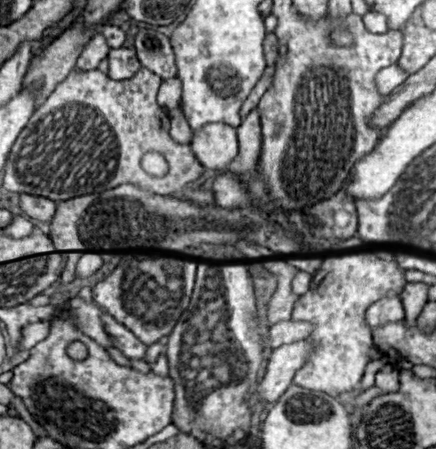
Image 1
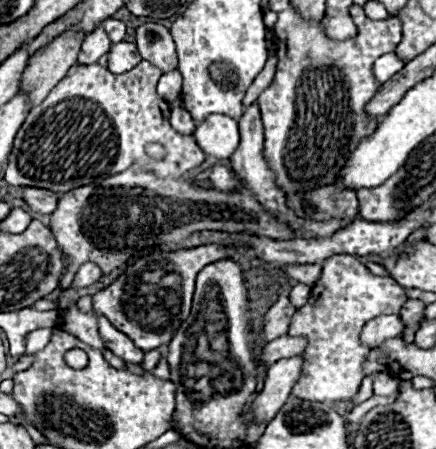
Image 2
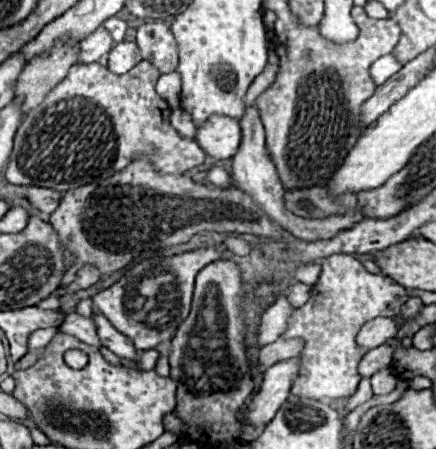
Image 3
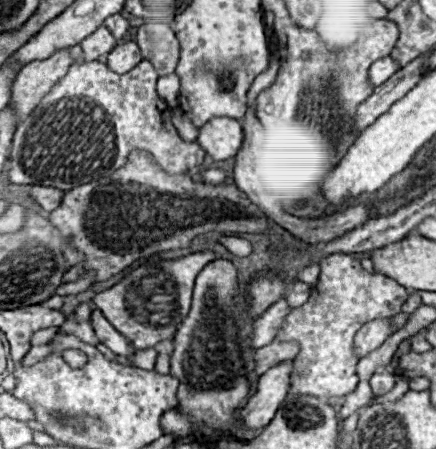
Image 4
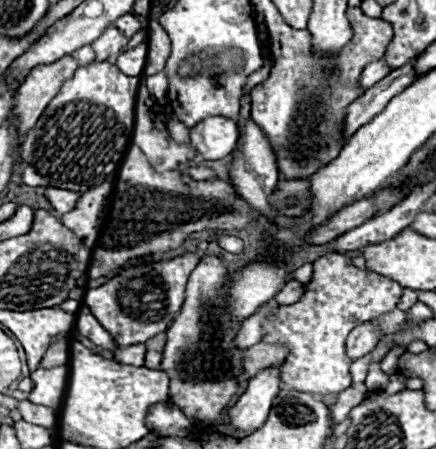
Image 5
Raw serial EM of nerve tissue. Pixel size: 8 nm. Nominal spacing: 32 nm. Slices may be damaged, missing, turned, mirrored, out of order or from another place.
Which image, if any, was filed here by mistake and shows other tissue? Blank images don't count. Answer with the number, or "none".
none

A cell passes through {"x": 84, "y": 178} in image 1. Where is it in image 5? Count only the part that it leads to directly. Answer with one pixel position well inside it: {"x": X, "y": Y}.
{"x": 92, "y": 134}

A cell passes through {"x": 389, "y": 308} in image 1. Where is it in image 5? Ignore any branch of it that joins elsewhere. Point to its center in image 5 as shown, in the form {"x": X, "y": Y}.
{"x": 364, "y": 339}

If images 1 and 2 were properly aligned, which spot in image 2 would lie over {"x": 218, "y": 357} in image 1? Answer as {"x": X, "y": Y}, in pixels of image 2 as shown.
{"x": 217, "y": 368}

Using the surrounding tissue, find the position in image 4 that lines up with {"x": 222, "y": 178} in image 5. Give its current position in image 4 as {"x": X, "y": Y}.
{"x": 228, "y": 180}

